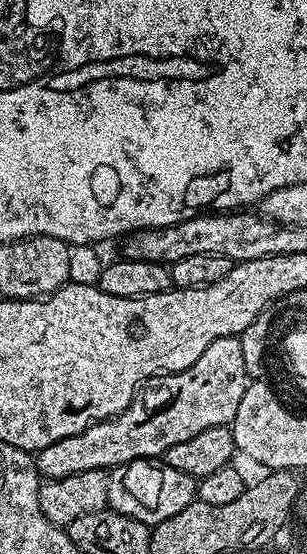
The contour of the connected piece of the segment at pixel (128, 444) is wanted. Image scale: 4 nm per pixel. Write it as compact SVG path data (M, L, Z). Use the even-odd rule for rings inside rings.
M239 336L220 337L220 341L212 341L212 345L208 345L208 349L204 349L204 353L200 353L200 357L196 357L196 362L188 365L188 369L171 371L147 379L135 390L130 404L113 419L105 419L103 423L84 429L84 433L64 437L64 441L56 441L56 445L48 445L37 451L38 474L43 480L59 479L85 471L106 471L131 463L134 459L165 456L166 451L172 449L172 445L180 445L180 441L188 441L196 437L196 433L204 433L204 429L233 424L236 409L240 409L240 397L244 397L246 392L247 382Z

